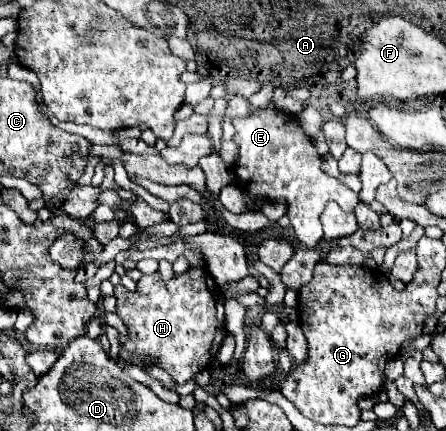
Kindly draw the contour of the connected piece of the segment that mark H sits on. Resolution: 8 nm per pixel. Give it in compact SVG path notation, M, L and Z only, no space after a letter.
M191 266L171 280L163 280L159 272L143 274L135 292L117 292L117 288L123 286L115 286L117 314L129 330L129 336L119 336L125 360L145 368L151 362L143 362L143 358L155 356L155 364L169 372L177 384L189 382L197 372L215 362L215 354L225 338L223 294L205 268Z

